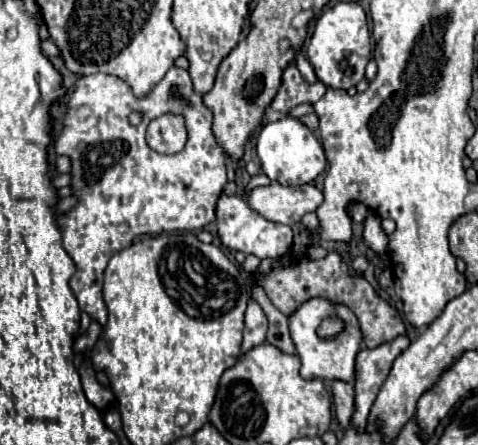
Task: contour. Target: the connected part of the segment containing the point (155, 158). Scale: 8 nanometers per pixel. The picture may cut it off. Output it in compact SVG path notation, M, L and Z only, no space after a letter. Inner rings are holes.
M171 67L147 99L135 99L131 87L113 75L97 73L89 77L79 77L75 83L75 91L69 93L63 127L53 141L53 147L57 155L67 155L71 159L69 187L73 189L73 197L77 199L77 205L71 211L57 215L57 225L63 235L63 249L69 253L77 267L69 285L79 301L81 311L85 311L93 321L97 321L105 329L107 307L103 301L103 273L109 259L115 253L127 249L139 235L159 235L163 231L197 231L211 223L215 219L217 199L227 183L225 153L213 137L211 111L201 103L201 97L193 91L189 73L179 67ZM131 111L143 113L143 119L137 127L129 125L127 117ZM169 111L185 117L189 139L183 151L175 155L161 155L145 143L145 131L155 117Z

